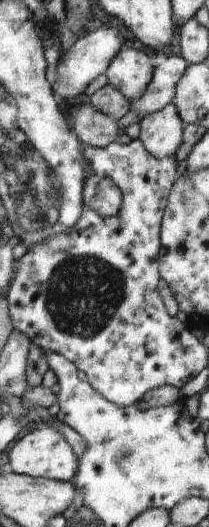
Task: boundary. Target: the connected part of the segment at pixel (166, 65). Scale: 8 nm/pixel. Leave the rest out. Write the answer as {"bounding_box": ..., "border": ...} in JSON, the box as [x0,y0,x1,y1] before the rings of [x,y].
{"bounding_box":[130,52,189,117],"border":[[[177,52],[161,58],[146,92],[137,101],[130,102],[130,111],[134,110],[144,117],[165,109],[174,100],[177,84],[189,66],[186,58]]]}

